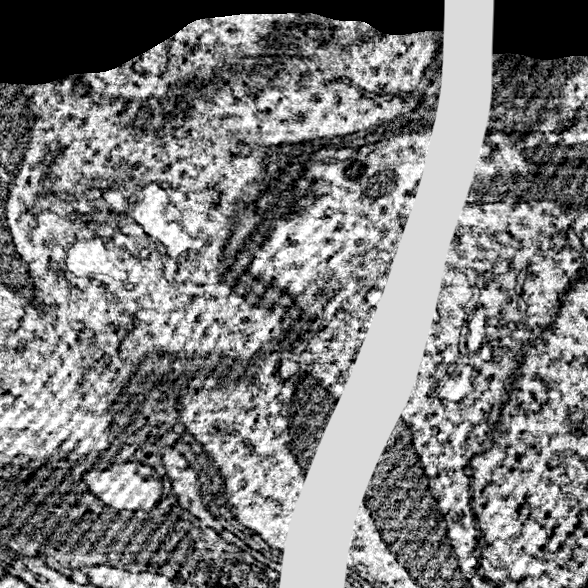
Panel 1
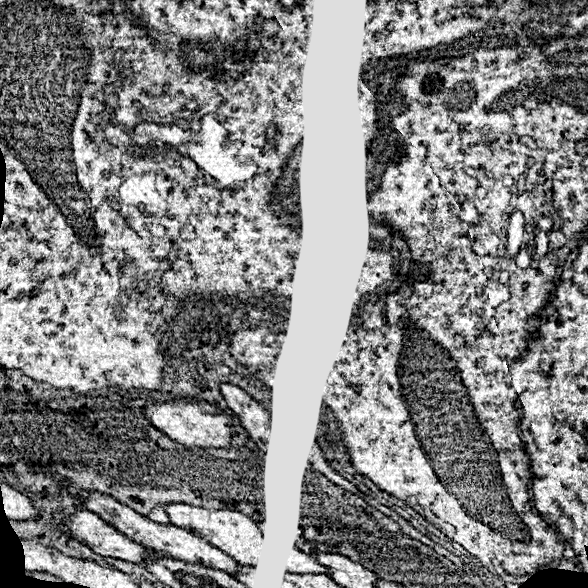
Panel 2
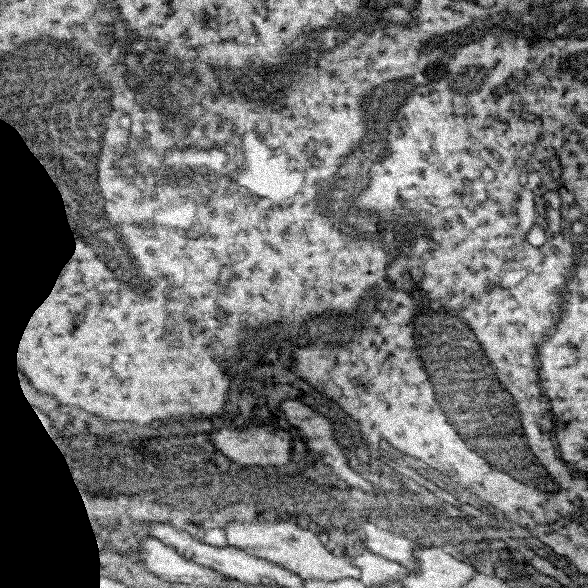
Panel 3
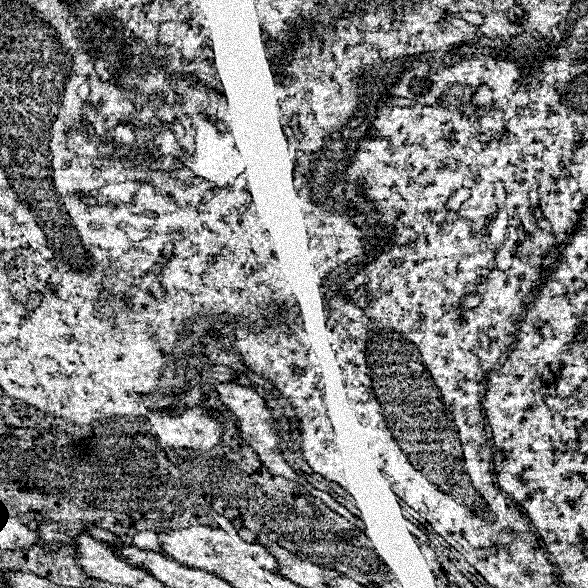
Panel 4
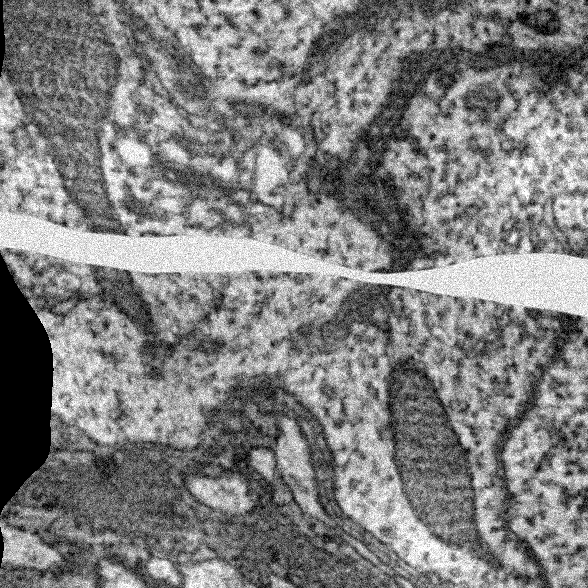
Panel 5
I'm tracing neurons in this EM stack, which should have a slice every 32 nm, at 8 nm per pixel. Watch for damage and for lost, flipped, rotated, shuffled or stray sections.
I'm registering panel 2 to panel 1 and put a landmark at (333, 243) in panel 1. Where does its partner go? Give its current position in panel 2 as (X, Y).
(433, 186)

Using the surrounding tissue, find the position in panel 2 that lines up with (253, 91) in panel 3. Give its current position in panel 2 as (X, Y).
(221, 73)

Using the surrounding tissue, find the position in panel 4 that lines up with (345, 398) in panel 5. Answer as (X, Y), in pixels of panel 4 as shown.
(315, 375)

